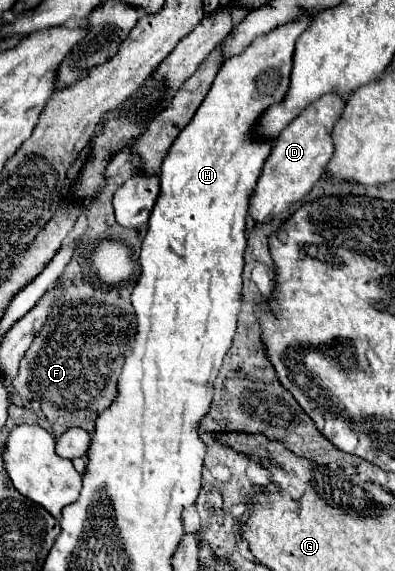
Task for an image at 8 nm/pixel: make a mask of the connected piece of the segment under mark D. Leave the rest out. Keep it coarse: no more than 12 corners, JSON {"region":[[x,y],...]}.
{"region":[[323,95],[273,141],[249,217],[301,201],[335,151],[347,99]]}

